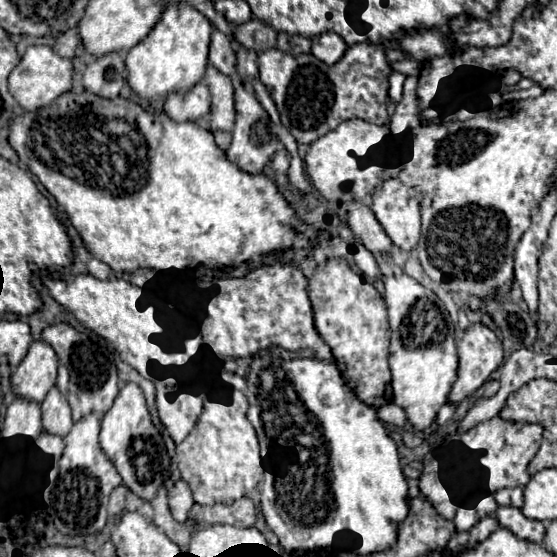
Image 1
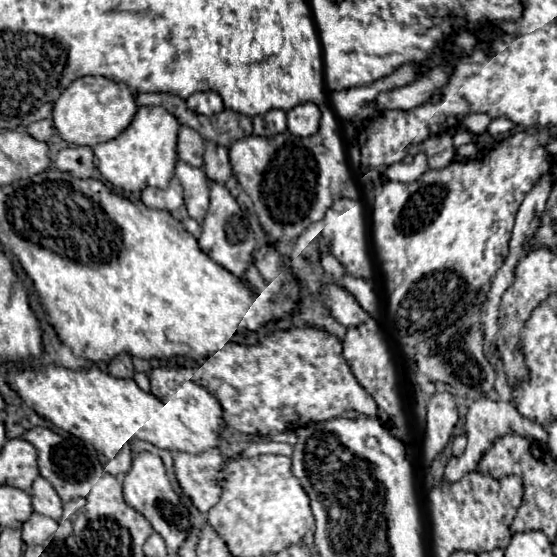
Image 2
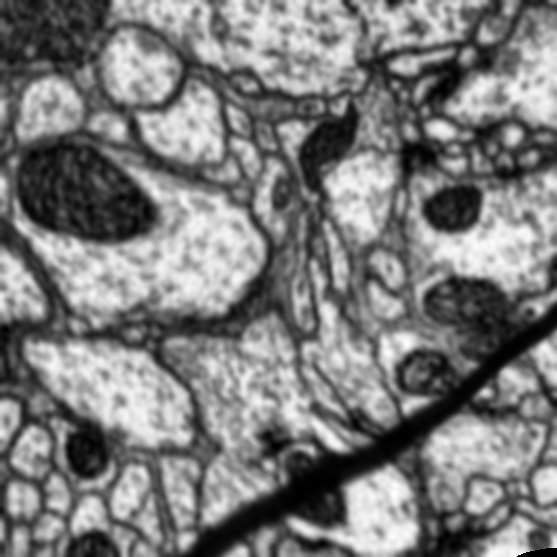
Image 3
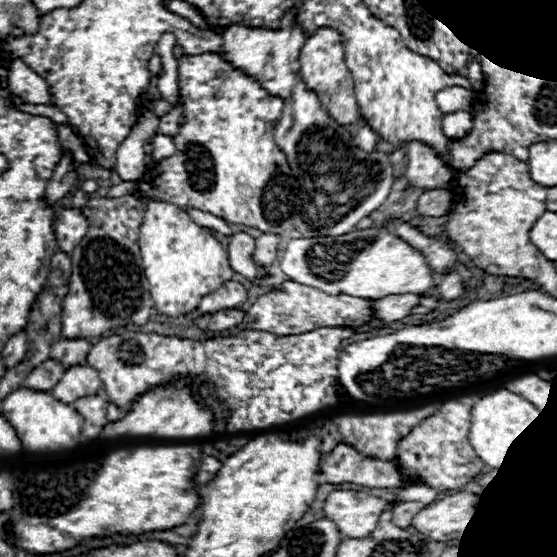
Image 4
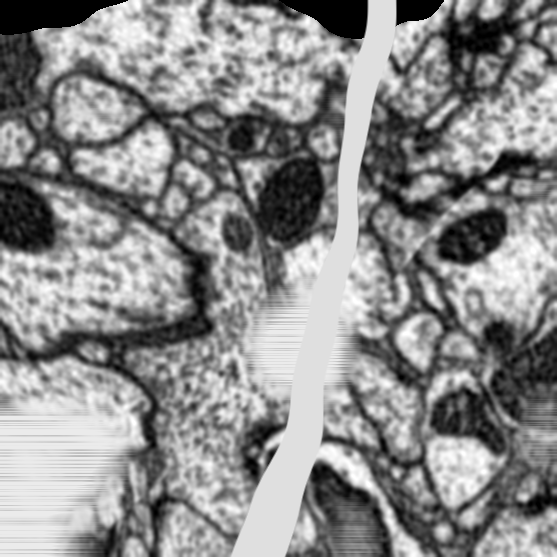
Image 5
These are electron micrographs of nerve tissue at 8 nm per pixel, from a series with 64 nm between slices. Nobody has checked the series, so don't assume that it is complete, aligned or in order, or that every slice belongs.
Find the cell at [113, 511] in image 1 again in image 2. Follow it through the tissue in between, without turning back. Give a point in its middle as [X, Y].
[155, 549]

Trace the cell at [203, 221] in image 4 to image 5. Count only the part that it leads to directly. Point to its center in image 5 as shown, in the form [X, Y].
[429, 285]

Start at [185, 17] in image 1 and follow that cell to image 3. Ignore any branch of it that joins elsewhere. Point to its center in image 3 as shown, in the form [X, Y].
[193, 133]

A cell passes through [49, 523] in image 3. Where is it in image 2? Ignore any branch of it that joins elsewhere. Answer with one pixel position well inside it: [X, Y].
[39, 530]

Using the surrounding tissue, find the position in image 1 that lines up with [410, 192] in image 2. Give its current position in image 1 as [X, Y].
[440, 138]

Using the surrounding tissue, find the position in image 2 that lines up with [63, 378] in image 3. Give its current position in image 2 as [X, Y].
[43, 399]

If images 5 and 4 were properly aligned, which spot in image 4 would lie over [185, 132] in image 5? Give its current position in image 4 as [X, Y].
[24, 376]

